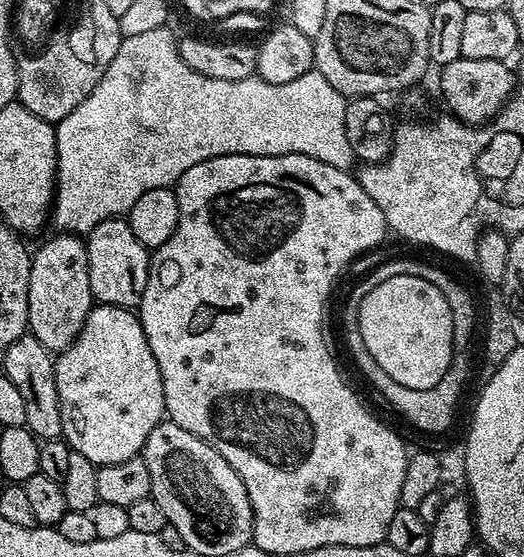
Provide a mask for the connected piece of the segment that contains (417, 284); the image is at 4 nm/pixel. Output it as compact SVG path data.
M398 275L371 289L358 308L358 330L362 332L366 352L374 356L374 364L406 388L432 389L450 368L454 355L450 304L446 304L446 296L442 296L434 284L421 277Z

